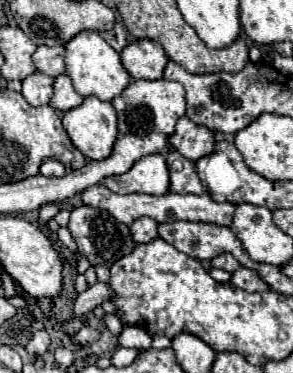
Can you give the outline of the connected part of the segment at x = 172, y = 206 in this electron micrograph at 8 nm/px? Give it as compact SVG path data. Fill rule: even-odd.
M95 186L95 188L87 188L87 192L83 192L81 196L83 196L83 204L111 212L119 222L123 222L127 226L133 224L135 220L143 218L143 216L149 216L157 222L169 222L169 224L185 220L185 222L205 222L205 224L217 224L217 226L231 226L231 220L233 220L233 214L235 214L235 204L215 202L209 192L205 192L201 196L175 194L175 192L169 192L169 194L163 194L163 196L149 196L149 194L119 196L119 194L111 192L107 186Z

